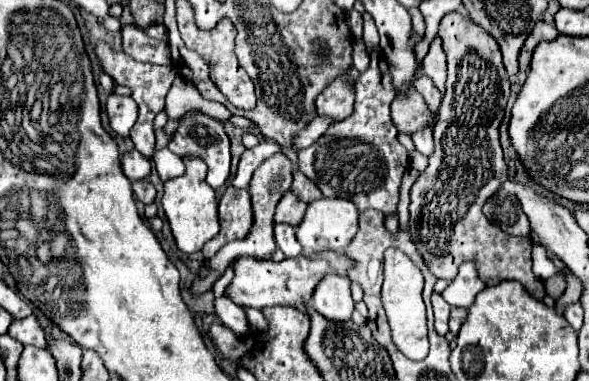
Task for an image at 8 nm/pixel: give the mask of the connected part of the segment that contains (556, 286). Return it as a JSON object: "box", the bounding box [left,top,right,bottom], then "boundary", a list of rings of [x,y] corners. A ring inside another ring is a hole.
{"box":[544,276,566,298],"boundary":[[[552,276],[544,284],[546,284],[546,294],[552,296],[552,298],[558,298],[564,292],[564,288],[566,288],[566,282],[564,282],[562,276]]]}

